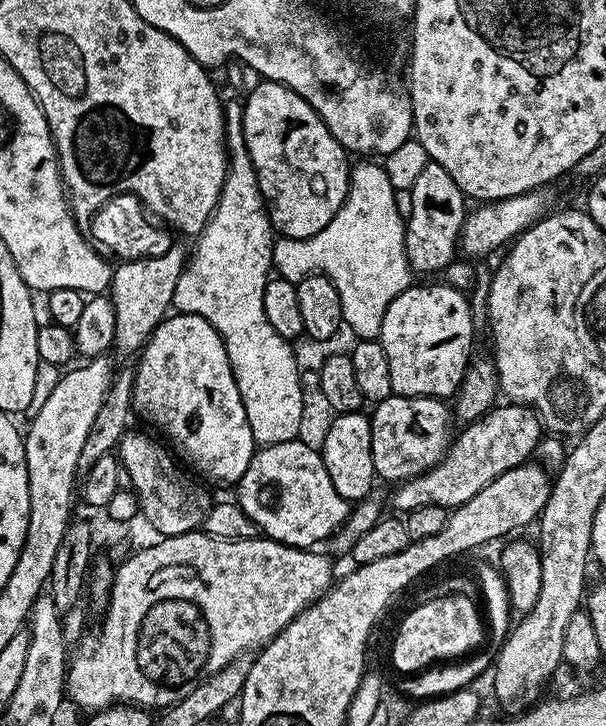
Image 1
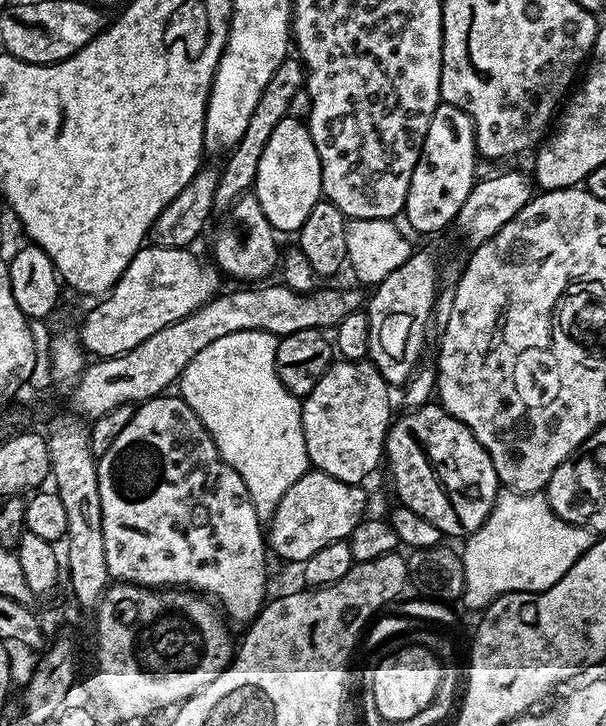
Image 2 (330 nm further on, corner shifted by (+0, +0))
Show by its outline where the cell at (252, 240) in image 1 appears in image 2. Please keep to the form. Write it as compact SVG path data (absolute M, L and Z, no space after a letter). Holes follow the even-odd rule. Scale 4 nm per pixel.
M272 332L226 334L226 338L218 338L210 342L210 346L198 350L178 381L179 395L194 410L194 414L198 414L223 460L235 470L238 478L242 478L261 522L272 519L278 502L282 502L282 494L286 494L286 490L290 490L302 474L310 471L302 430L301 401L288 392L275 370L277 341Z

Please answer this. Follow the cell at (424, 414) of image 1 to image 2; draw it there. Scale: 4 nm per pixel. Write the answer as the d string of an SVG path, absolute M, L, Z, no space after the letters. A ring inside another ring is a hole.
M429 402L403 414L405 416L397 415L391 421L388 437L384 440L386 468L388 464L392 484L400 495L399 503L414 510L414 514L422 514L426 522L434 522L434 526L438 526L438 530L445 537L472 536L486 522L491 508L495 505L497 493L502 488L490 454L484 449L482 442L474 438L470 429L445 408L441 408L439 403Z

